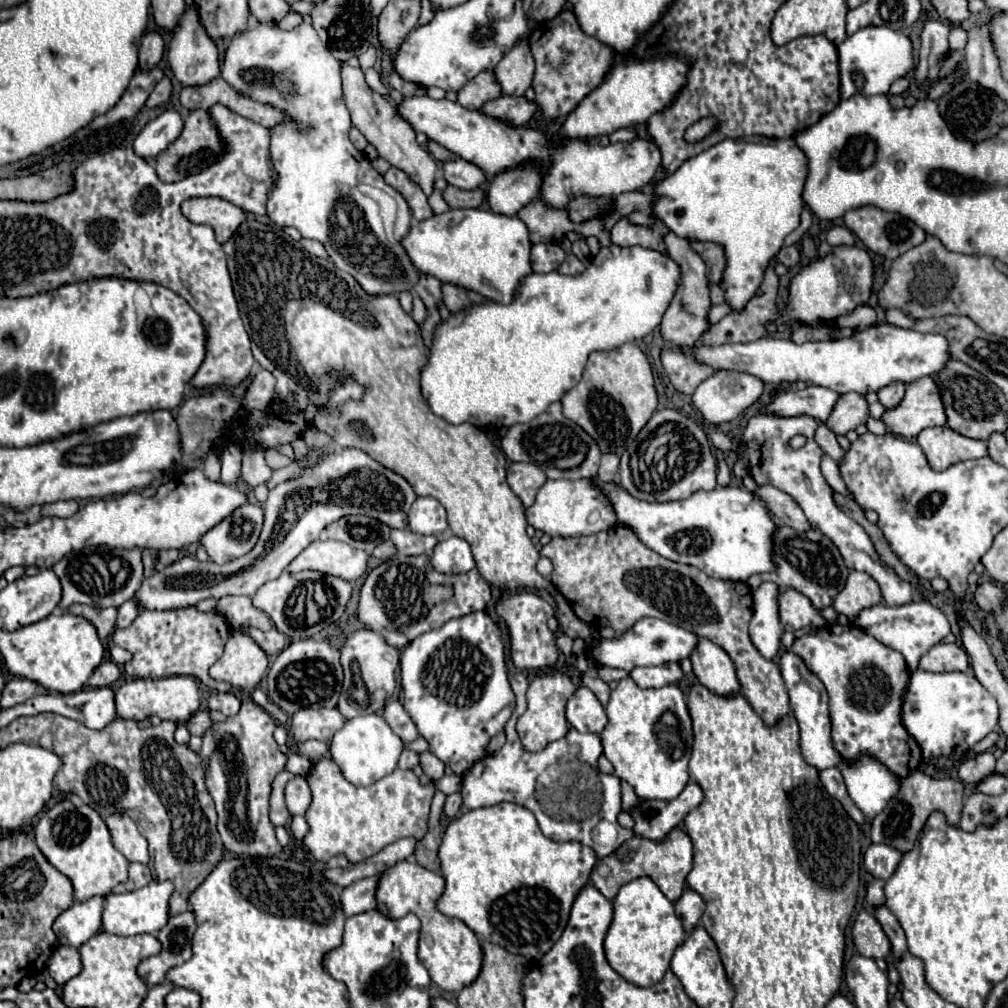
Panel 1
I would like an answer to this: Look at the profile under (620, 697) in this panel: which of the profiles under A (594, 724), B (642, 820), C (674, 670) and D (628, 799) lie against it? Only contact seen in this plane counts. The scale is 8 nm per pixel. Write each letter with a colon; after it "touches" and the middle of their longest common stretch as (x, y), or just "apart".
A: touches (607, 719)
B: touches (663, 799)
C: touches (645, 688)
D: touches (632, 787)

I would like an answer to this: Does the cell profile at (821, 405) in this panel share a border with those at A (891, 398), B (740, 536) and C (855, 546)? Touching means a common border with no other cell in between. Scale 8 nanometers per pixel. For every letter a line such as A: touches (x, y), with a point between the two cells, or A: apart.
A: apart
B: apart
C: touches (792, 416)

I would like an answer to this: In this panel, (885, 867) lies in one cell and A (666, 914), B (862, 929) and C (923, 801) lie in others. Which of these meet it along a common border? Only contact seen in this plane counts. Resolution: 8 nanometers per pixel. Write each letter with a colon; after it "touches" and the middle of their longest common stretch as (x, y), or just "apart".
A: apart
B: apart
C: touches (888, 846)

